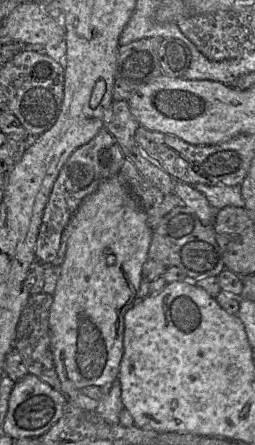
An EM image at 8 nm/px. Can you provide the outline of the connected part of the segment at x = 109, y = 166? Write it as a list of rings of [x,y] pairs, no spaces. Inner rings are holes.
[[[102,129],[92,140],[77,148],[63,165],[44,209],[35,254],[41,263],[53,263],[58,256],[62,234],[86,197],[107,179],[118,175],[125,156],[116,139]]]

